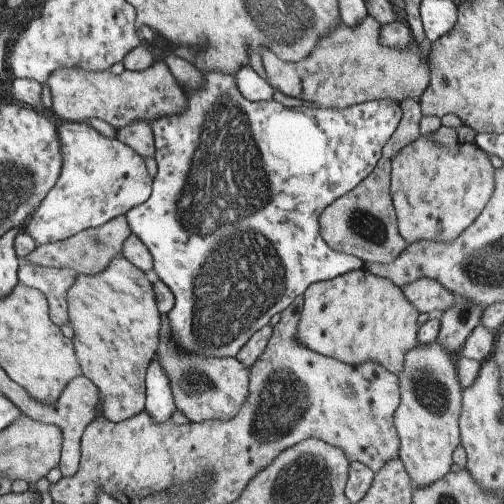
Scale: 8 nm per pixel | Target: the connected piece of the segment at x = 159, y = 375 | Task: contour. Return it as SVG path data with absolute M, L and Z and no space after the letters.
M154 358L145 374L145 410L154 422L168 421L177 410L169 386L167 374Z

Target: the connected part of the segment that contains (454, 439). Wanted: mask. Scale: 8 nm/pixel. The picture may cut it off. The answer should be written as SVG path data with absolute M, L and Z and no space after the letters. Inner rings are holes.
M440 343L418 345L406 353L404 370L398 375L401 403L394 413L394 424L399 434L399 459L413 482L413 486L425 487L445 479L453 463L454 449L461 444L459 418L462 406L462 389L459 383L456 361Z

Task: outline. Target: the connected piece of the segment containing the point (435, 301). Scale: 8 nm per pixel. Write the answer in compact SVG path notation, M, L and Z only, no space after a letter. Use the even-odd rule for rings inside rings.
M422 277L401 289L420 314L424 312L431 317L439 317L456 302L456 296L434 279Z

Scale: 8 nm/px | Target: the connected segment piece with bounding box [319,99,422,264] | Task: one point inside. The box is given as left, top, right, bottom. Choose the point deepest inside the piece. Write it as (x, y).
(362, 223)

